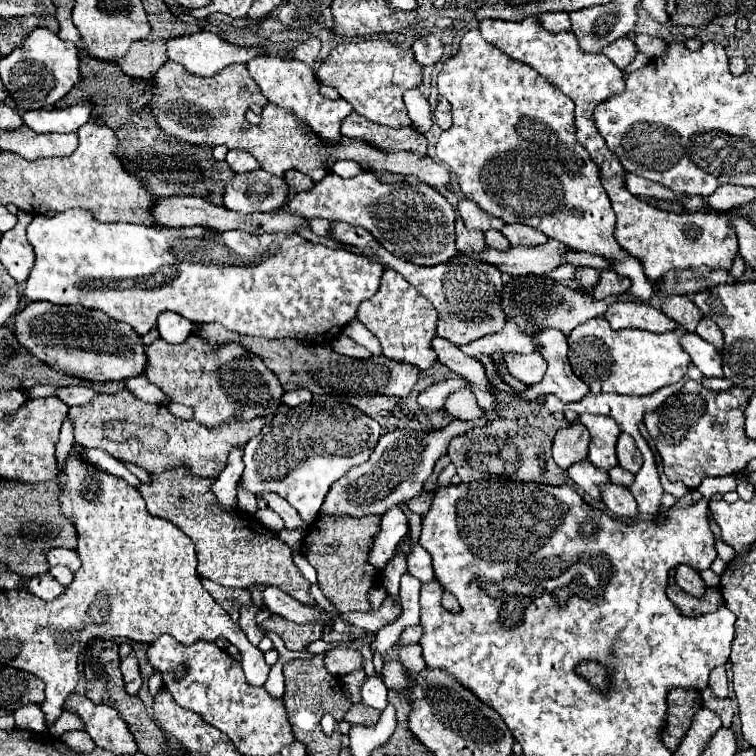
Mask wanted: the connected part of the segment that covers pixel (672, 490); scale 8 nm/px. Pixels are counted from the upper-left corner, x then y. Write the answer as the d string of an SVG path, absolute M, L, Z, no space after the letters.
M660 470L660 482L662 482L664 492L668 492L668 494L672 494L672 496L676 496L676 498L682 498L682 496L688 492L688 488L686 488L682 482L670 482L670 480L666 478L666 474L664 474L664 470Z

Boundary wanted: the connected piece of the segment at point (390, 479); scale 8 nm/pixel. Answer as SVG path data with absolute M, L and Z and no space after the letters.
M454 420L444 428L430 432L392 428L378 440L374 454L366 464L352 468L344 478L340 478L330 486L326 500L320 508L320 514L354 516L354 518L366 514L382 516L382 512L388 512L390 508L404 504L406 500L412 500L414 496L418 496L418 492L422 492L422 484L432 474L434 464L446 454L450 440L454 436L464 434L470 428L472 428L470 422L460 422L460 420Z

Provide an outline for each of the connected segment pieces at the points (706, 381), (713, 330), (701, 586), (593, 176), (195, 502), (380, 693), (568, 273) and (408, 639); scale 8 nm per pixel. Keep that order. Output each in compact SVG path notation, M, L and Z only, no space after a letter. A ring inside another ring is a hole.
M704 377L702 381L702 385L710 390L715 391L724 391L733 386L733 384L730 384L726 378L707 378Z
M704 316L704 318L700 320L700 324L698 324L698 328L696 328L696 334L702 336L706 342L714 344L718 350L722 350L722 346L724 346L724 336L722 336L720 328L718 328L710 318Z
M684 564L678 566L678 570L676 570L676 584L684 592L688 592L690 596L696 596L696 598L702 598L704 596L704 590L706 590L706 584L702 582L700 574L694 568L684 566Z
M470 30L462 38L458 54L446 60L436 82L440 94L452 104L452 128L440 134L436 158L456 174L456 182L460 184L464 198L476 202L486 214L500 218L506 224L520 222L574 248L576 252L606 256L612 260L618 274L632 280L630 292L642 302L648 302L654 294L654 284L646 280L642 264L622 250L612 236L616 216L606 190L600 184L598 166L574 136L574 102L548 84L534 68L512 60L500 48L486 42L480 30Z
M186 468L162 474L150 474L152 484L142 484L138 492L148 504L152 516L166 518L176 524L196 546L198 574L222 586L248 588L248 582L264 582L278 586L282 592L302 604L316 604L310 594L310 582L292 562L292 550L274 532L264 528L252 514L234 510L224 512L216 502L210 484L214 478L192 476Z
M366 678L364 680L364 686L362 686L362 700L366 706L370 708L378 708L378 710L384 710L386 704L388 704L388 688L384 686L384 682L378 678Z
M562 264L560 268L552 270L548 276L556 278L556 280L560 280L564 284L572 284L572 282L576 282L576 272L578 272L578 266L574 266L574 264Z
M408 626L406 630L402 630L400 640L396 642L396 646L404 648L406 644L416 644L420 640L420 636L422 636L422 628L420 626Z

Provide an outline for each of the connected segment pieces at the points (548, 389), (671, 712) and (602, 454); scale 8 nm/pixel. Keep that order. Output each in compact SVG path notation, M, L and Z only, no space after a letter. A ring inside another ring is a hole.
M538 330L532 338L534 338L536 348L540 350L540 354L544 356L544 360L548 362L548 370L546 370L544 378L542 378L538 384L530 386L526 391L516 391L508 384L504 384L500 378L496 377L495 365L491 357L484 355L481 357L481 363L490 378L491 384L500 391L512 393L514 396L522 398L522 400L534 400L534 398L540 396L540 394L554 394L554 396L558 396L562 402L578 402L578 400L582 400L582 398L588 394L588 386L572 372L572 368L570 368L570 364L568 364L568 344L566 344L566 336L564 336L560 330Z
M670 690L667 696L668 716L666 728L662 732L662 742L674 752L682 738L686 736L694 714L702 707L701 693L698 690Z
M580 414L579 421L590 432L588 460L604 472L618 466L616 458L616 438L620 434L618 424L612 418L598 414Z

